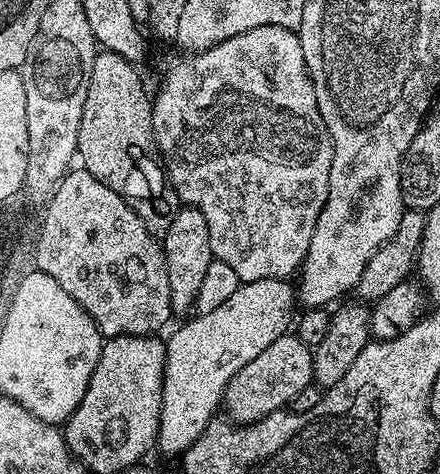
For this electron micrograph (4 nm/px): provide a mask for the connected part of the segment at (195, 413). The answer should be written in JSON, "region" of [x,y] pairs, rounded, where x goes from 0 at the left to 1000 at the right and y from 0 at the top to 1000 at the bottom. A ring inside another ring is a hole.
{"region":[[[611,584],[609,589],[591,589],[589,593],[561,593],[557,597],[543,599],[541,610],[525,622],[514,637],[502,643],[502,648],[491,648],[491,656],[473,656],[470,660],[452,660],[448,665],[434,667],[430,673],[434,677],[423,677],[414,688],[407,690],[405,696],[398,698],[389,711],[380,709],[375,713],[377,724],[377,772],[373,774],[373,808],[368,810],[368,848],[364,850],[364,901],[359,903],[359,928],[355,932],[357,954],[368,956],[398,956],[398,960],[411,960],[420,956],[427,943],[436,943],[436,935],[445,935],[445,926],[455,926],[455,918],[468,907],[470,897],[477,895],[480,888],[489,886],[491,873],[486,871],[493,863],[500,863],[500,857],[507,852],[509,840],[514,835],[514,819],[518,816],[518,808],[527,800],[527,791],[536,791],[536,783],[545,783],[545,774],[555,774],[555,766],[573,766],[573,757],[582,757],[582,749],[591,749],[591,741],[602,741],[609,730],[618,724],[627,724],[627,715],[636,715],[639,711],[652,709],[657,690],[661,692],[664,679],[670,675],[673,658],[668,660],[668,643],[673,646],[673,610],[666,599],[657,591],[643,589],[639,584]]]}

